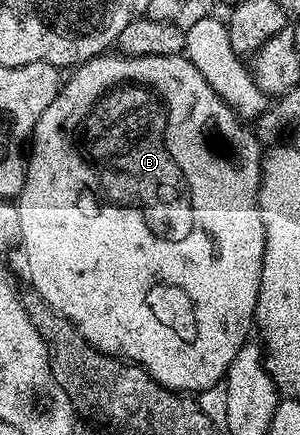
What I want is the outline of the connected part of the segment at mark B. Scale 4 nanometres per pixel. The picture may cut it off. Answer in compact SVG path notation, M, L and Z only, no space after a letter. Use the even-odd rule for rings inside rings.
M107 52L88 59L71 74L74 75L61 83L56 100L44 108L44 116L36 124L28 146L24 188L16 199L22 233L20 246L26 249L29 285L56 312L68 316L90 346L142 366L160 385L179 392L201 392L217 386L225 379L232 360L236 360L236 352L246 345L256 326L254 313L266 247L264 220L258 207L264 145L246 127L249 125L212 92L212 84L200 76L196 64L182 54L130 58L121 52ZM210 134L234 134L234 162L210 143Z

